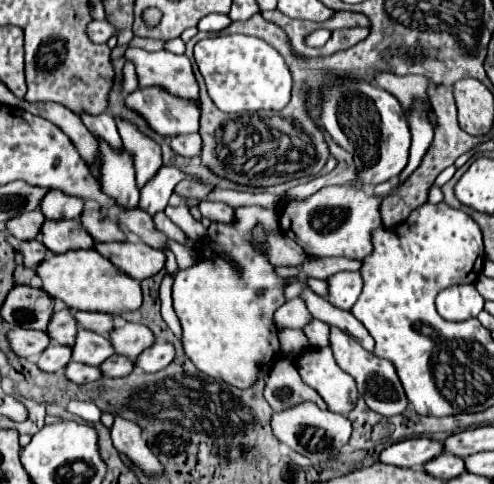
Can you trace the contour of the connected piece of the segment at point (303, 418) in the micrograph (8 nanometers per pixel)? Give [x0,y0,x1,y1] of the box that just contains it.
[272,402,352,464]

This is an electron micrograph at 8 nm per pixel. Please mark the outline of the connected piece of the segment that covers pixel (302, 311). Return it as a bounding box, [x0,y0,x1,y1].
[274,298,310,328]

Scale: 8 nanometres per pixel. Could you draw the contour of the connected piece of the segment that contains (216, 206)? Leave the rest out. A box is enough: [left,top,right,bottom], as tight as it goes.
[200,200,236,224]

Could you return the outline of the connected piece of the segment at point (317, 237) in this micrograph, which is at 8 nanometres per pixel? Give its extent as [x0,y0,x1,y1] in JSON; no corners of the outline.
[280,186,382,260]

